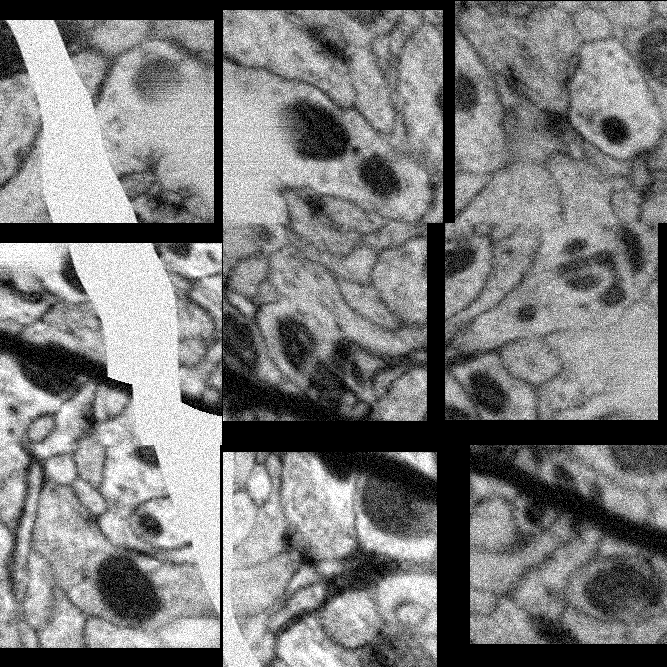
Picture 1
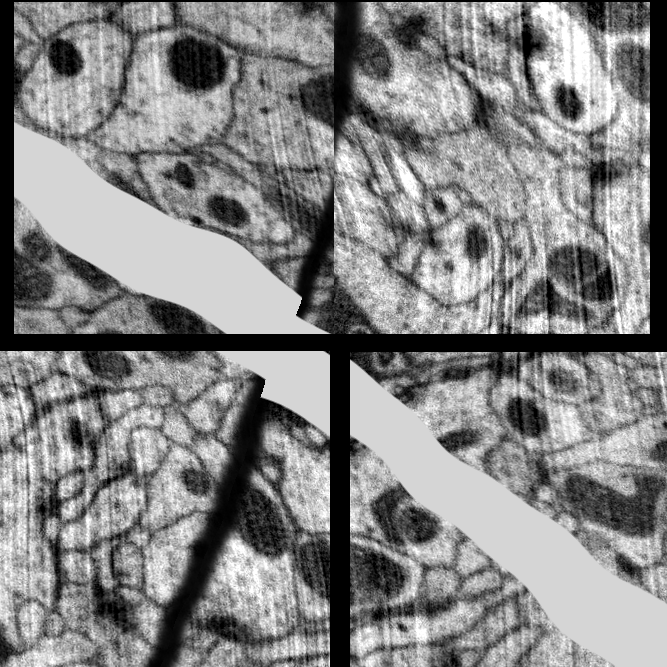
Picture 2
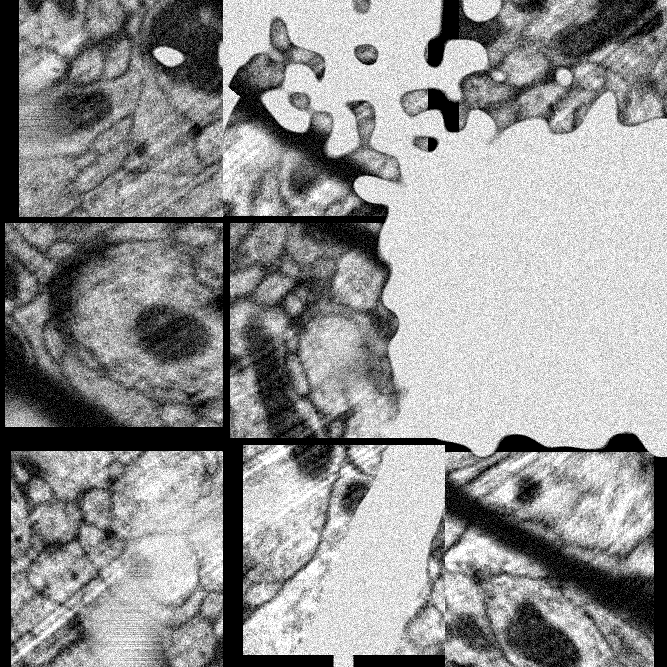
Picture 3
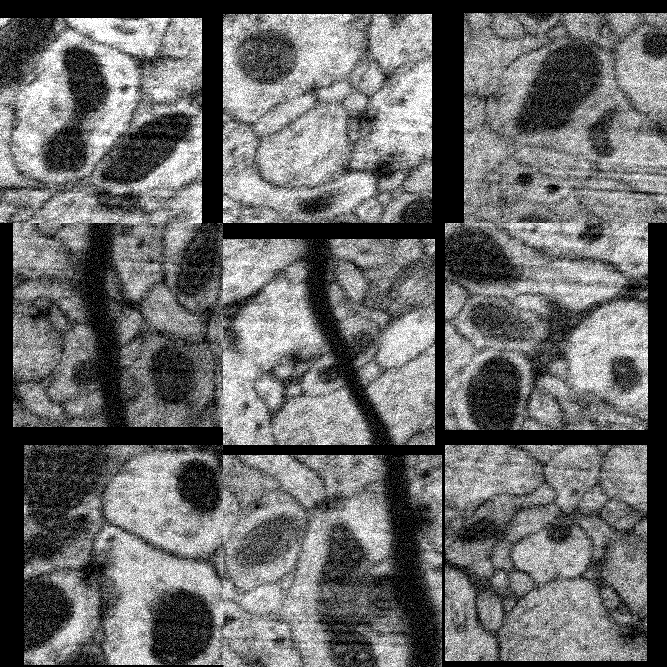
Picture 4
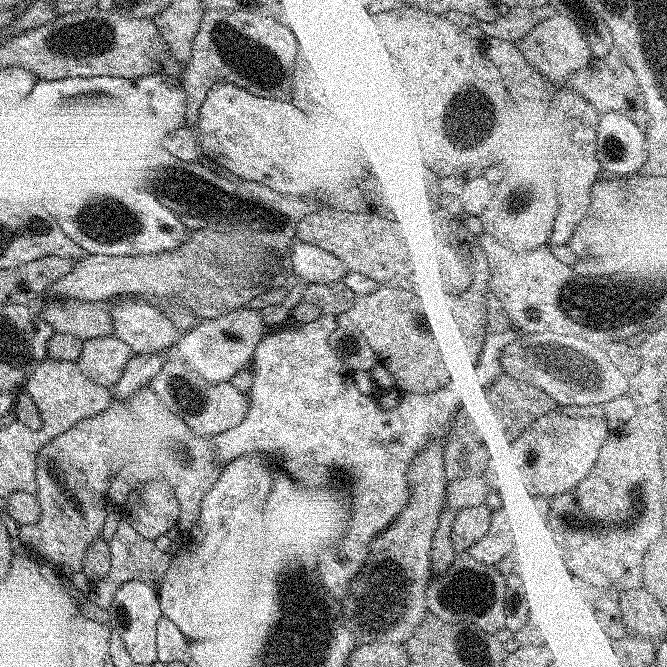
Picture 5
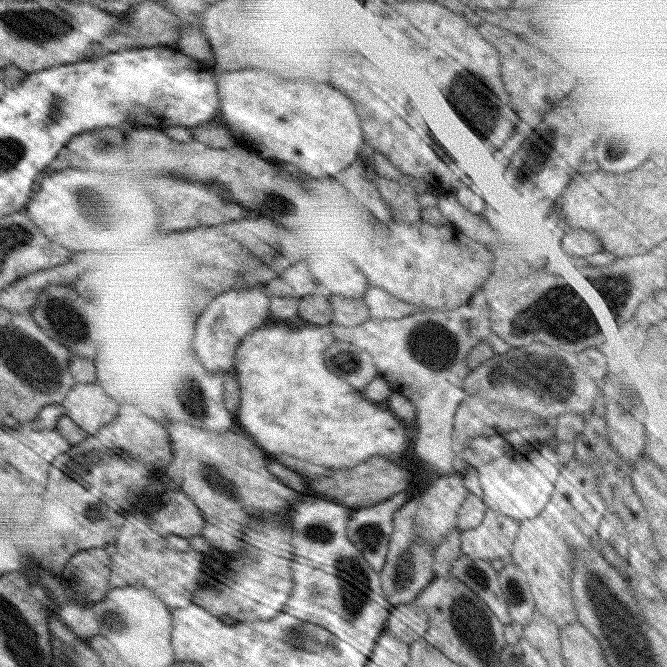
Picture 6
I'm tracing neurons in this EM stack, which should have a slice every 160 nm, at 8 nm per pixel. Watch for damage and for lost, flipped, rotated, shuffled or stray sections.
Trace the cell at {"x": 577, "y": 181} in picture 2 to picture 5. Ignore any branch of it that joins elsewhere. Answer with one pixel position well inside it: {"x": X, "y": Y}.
{"x": 593, "y": 240}

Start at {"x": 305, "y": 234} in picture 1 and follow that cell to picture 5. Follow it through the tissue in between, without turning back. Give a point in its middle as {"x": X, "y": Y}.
{"x": 422, "y": 340}

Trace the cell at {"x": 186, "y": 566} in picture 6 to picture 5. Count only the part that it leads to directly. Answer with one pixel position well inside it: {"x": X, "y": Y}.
{"x": 130, "y": 556}

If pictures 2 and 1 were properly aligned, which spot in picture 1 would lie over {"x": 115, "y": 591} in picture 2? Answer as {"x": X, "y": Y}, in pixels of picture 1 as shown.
{"x": 87, "y": 495}

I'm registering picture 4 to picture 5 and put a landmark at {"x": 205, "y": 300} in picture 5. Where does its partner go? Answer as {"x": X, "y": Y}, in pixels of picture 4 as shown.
{"x": 372, "y": 251}

